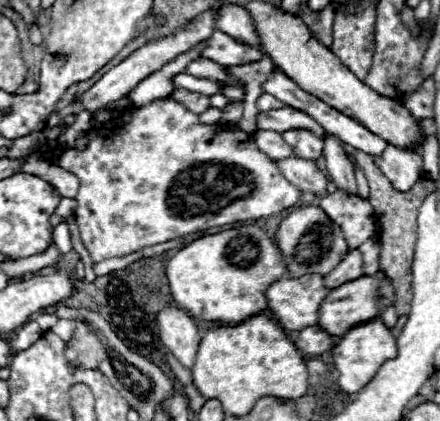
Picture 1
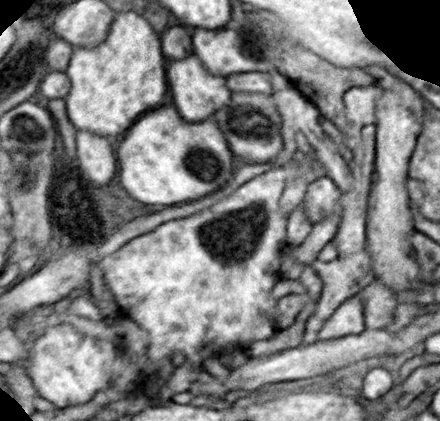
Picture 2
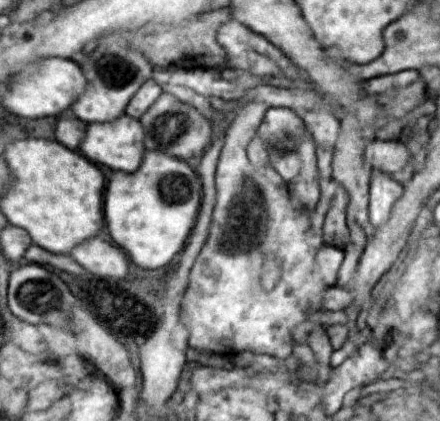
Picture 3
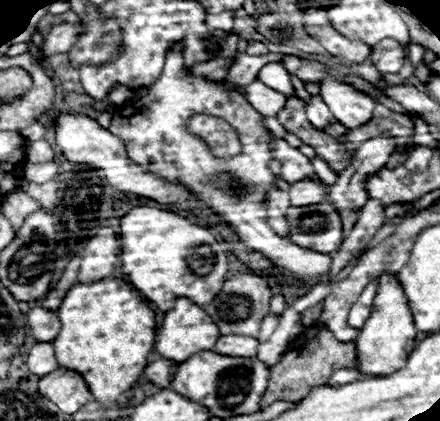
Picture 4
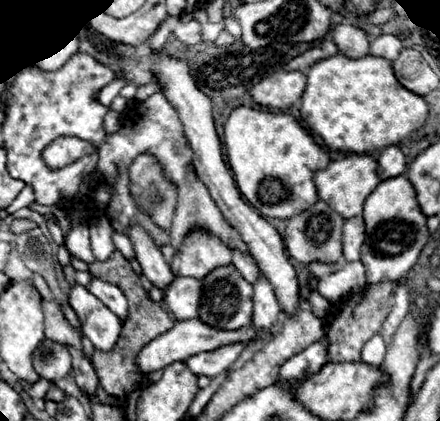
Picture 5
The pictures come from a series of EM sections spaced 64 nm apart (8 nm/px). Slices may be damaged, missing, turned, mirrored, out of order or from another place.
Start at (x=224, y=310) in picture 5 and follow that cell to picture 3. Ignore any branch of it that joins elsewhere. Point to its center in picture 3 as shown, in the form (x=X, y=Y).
(x=282, y=131)

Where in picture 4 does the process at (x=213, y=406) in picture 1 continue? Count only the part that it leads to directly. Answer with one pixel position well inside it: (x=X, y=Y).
(x=43, y=325)

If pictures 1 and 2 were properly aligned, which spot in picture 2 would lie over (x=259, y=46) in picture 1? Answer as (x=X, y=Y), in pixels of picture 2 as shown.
(x=374, y=293)

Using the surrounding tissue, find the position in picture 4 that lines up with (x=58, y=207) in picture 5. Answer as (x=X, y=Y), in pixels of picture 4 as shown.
(x=234, y=50)

